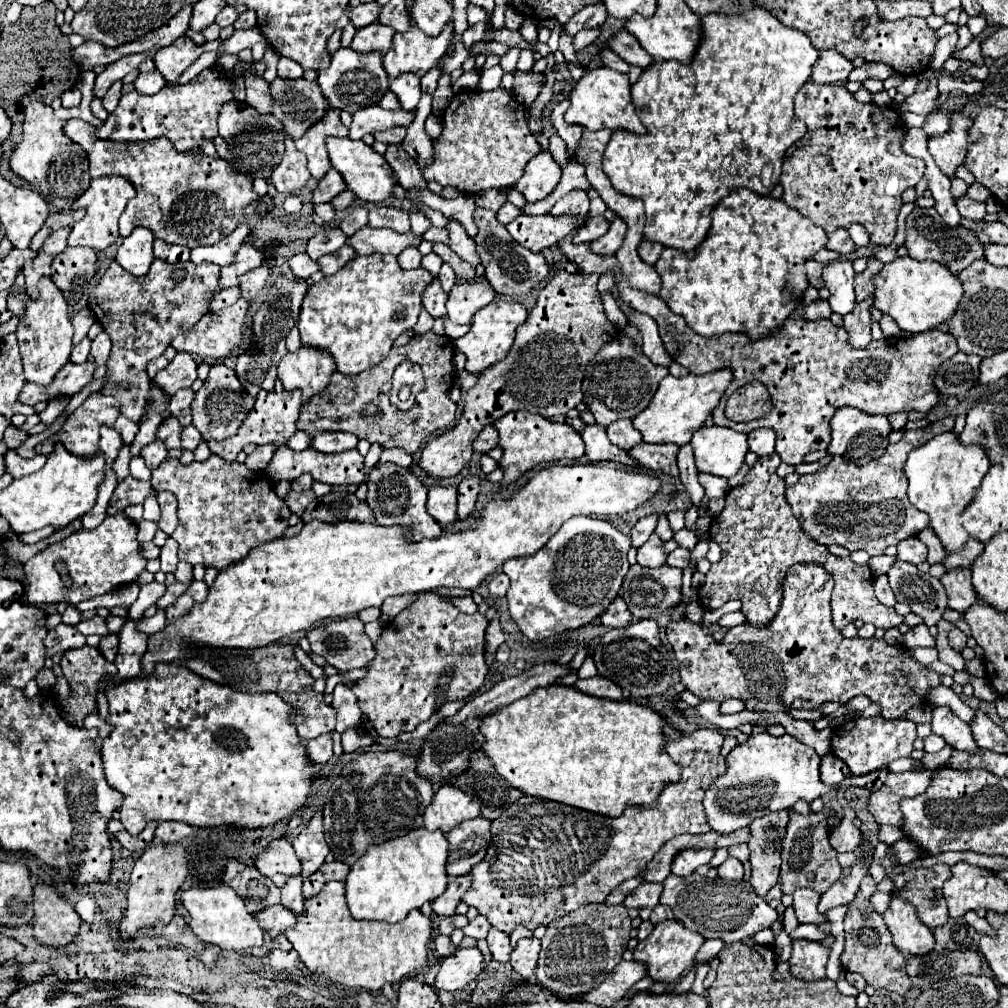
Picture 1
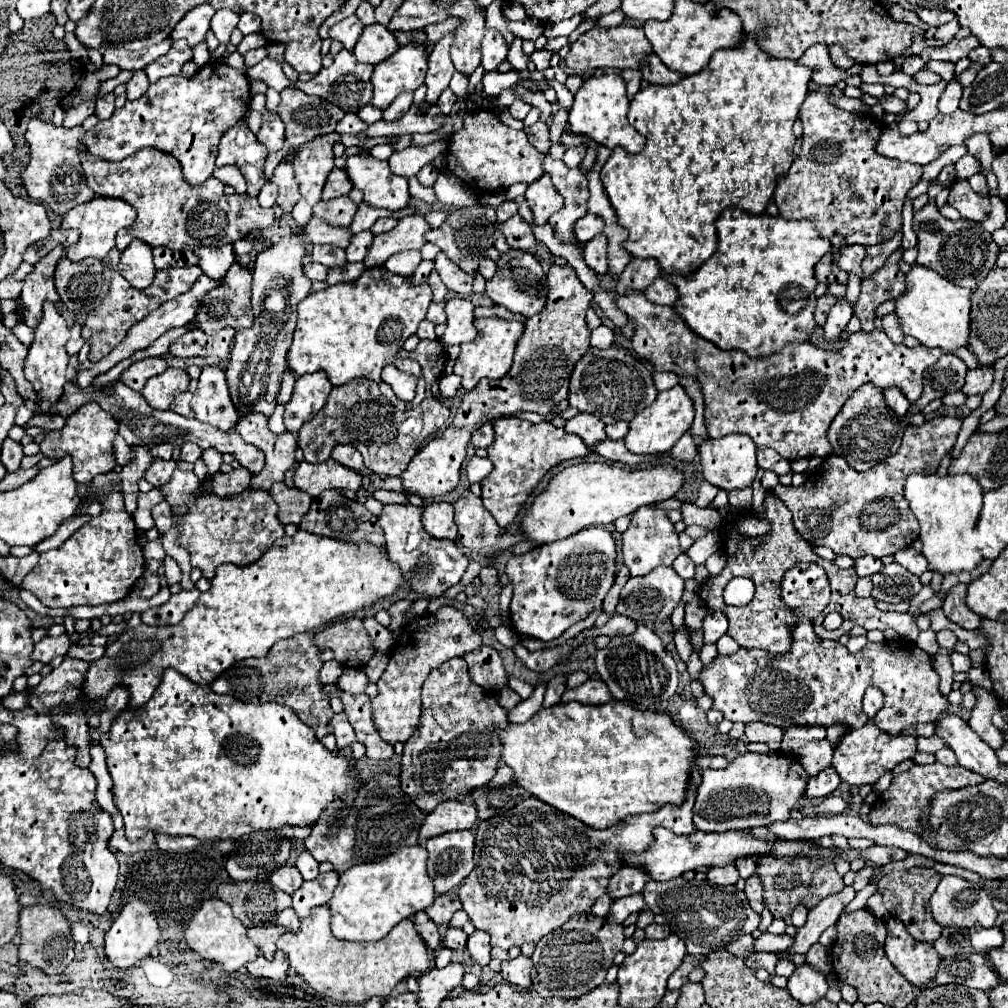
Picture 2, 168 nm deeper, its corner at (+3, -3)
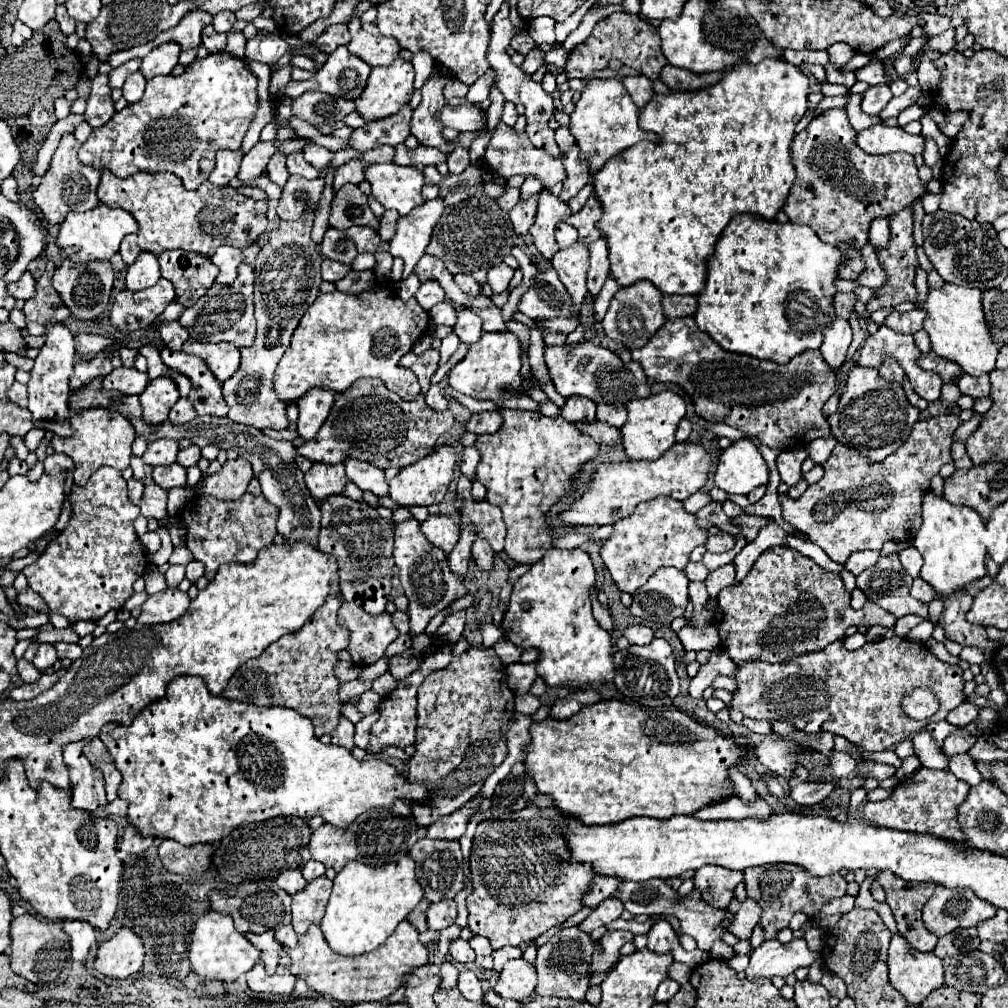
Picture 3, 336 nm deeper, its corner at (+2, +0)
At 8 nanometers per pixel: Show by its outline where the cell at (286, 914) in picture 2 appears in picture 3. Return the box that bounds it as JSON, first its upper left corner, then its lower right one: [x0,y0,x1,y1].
[276,925,298,947]

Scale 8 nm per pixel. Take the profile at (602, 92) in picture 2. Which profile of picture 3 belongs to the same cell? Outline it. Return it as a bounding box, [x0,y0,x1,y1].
[570,79,646,173]

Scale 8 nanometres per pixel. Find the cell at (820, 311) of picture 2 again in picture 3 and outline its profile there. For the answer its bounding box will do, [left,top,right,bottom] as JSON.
[834,293,858,321]

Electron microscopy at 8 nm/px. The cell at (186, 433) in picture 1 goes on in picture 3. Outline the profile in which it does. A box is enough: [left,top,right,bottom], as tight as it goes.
[176,445,200,467]

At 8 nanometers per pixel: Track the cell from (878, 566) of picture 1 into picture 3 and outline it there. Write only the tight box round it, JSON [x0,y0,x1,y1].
[844,551,880,575]

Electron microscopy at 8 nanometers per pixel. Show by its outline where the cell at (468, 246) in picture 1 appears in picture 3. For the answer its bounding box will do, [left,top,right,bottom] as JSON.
[488,263,514,293]

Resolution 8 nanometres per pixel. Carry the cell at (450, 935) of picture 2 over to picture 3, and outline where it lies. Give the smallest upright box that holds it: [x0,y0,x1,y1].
[450,939,474,963]

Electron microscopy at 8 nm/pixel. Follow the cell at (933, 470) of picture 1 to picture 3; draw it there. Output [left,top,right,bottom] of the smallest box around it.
[914,491,988,599]

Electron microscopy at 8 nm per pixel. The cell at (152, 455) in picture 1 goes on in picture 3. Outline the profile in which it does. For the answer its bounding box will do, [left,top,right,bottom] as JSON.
[152,463,186,489]

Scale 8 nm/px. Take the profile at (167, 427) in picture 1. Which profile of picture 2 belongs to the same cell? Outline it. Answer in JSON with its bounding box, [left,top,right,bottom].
[151,442,173,460]

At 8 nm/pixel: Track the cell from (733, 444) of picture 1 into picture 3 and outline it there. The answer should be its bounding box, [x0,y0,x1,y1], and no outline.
[714,439,768,495]

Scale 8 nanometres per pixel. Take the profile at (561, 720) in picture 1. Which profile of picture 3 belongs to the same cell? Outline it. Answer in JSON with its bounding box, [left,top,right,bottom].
[524,699,742,825]

